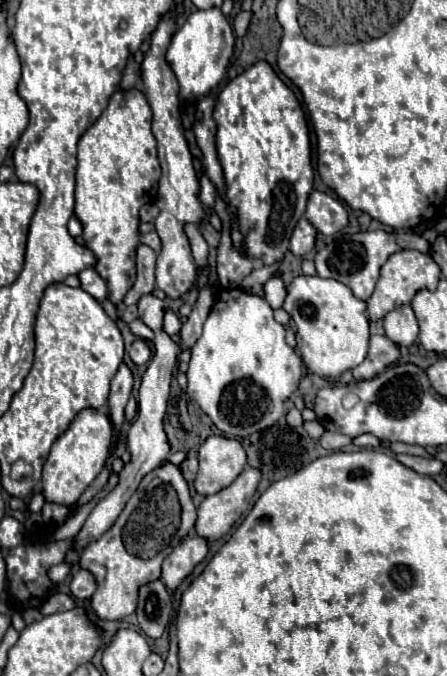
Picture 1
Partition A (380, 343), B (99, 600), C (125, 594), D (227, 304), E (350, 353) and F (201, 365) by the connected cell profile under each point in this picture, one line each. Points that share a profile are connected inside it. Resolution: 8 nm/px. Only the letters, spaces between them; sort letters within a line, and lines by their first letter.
A
B C
D F
E

